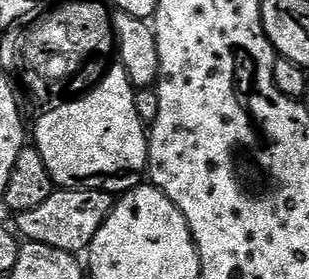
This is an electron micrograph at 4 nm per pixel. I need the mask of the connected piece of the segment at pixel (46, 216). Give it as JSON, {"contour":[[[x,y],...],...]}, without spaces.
{"contour":[[[56,189],[49,197],[49,201],[37,205],[37,209],[18,212],[20,231],[18,234],[29,243],[40,243],[53,249],[83,253],[91,246],[97,229],[101,229],[101,225],[109,217],[112,206],[112,196],[105,191]]]}

